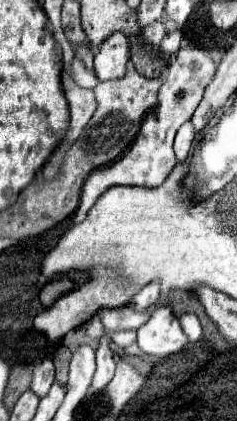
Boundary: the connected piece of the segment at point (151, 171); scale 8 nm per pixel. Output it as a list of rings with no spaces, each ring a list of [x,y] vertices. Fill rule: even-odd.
[[[186,47],[180,49],[174,57],[174,61],[168,65],[168,73],[166,79],[160,87],[158,93],[158,107],[156,111],[152,111],[144,123],[142,123],[142,131],[138,133],[138,139],[130,145],[130,149],[112,165],[100,167],[98,171],[92,171],[92,175],[86,179],[84,183],[84,191],[82,191],[82,199],[80,199],[80,207],[74,215],[74,223],[82,223],[90,211],[90,207],[98,201],[98,197],[112,185],[140,185],[140,187],[160,187],[164,183],[164,179],[172,173],[176,159],[174,159],[174,137],[178,133],[178,129],[190,119],[190,115],[194,113],[194,109],[198,107],[204,89],[208,87],[208,83],[214,79],[216,73],[216,65],[210,59],[208,51],[198,49],[198,47]]]

